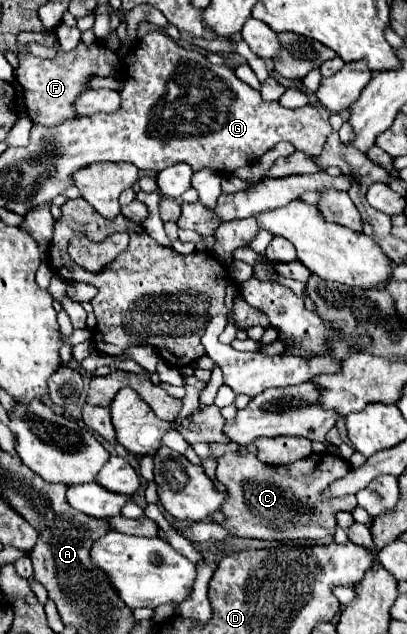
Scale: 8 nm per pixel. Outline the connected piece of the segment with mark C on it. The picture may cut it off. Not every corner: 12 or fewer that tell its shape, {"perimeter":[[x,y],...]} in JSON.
{"perimeter":[[228,452],[220,522],[262,540],[328,540],[356,496],[320,502],[350,464]]}

